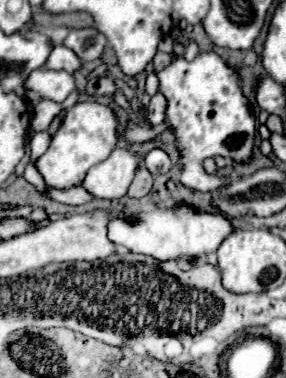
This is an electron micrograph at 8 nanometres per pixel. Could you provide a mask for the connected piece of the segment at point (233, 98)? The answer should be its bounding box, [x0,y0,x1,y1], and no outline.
[158,53,256,191]

